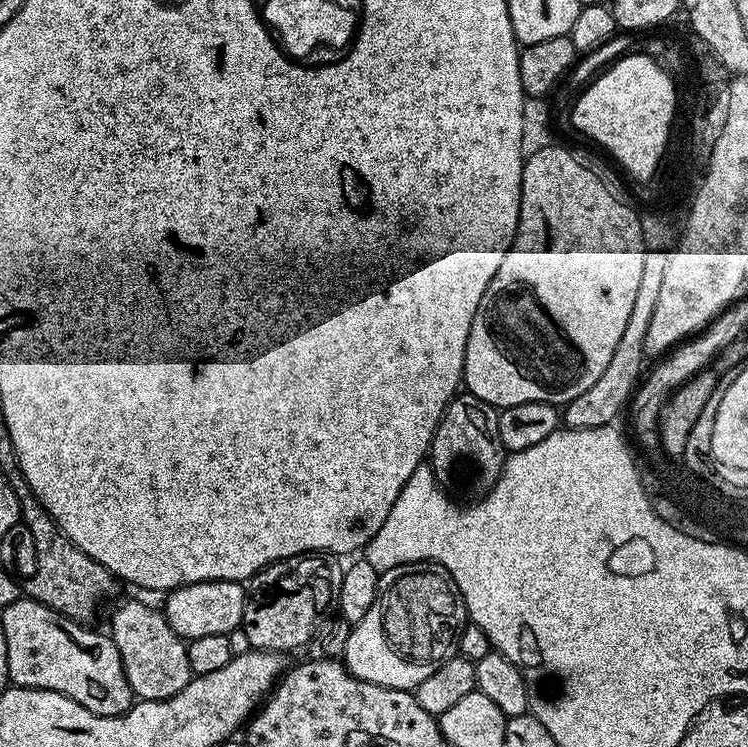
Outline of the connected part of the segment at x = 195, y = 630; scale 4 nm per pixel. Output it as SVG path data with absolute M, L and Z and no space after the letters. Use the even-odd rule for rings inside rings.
M203 580L197 584L187 584L173 588L167 593L162 611L166 622L187 642L194 638L207 638L210 634L228 634L241 627L244 619L244 597L246 588L243 583L234 580Z

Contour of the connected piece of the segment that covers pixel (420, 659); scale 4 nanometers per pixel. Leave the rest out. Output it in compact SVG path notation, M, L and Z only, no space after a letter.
M430 560L399 564L380 573L374 606L366 610L362 622L352 625L342 663L349 674L364 682L415 690L442 662L457 655L458 638L467 623L462 594L441 564Z

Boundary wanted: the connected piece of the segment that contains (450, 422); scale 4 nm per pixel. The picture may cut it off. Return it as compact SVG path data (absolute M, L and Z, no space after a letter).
M464 390L452 397L440 425L436 427L430 449L430 467L436 473L437 484L461 501L481 499L500 481L506 451L499 437L499 418L497 408Z

